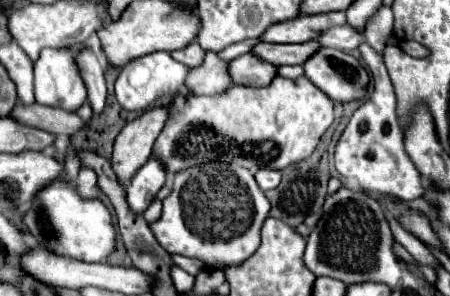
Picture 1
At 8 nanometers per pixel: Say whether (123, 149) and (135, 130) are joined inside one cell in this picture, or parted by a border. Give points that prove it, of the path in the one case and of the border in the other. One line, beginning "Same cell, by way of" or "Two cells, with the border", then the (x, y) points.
Same cell, by way of (123, 144)

